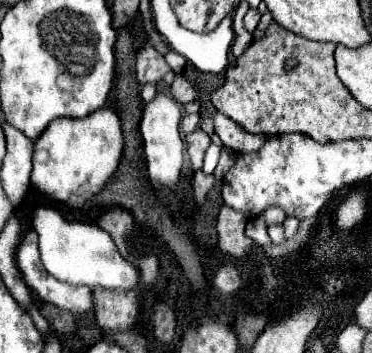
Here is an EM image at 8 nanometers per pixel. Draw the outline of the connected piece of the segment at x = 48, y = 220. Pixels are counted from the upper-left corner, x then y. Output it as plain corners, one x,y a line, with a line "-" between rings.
39,206
33,212
33,228
39,234
39,252
41,252
41,260
43,266
49,274
53,274
55,278
69,282
69,284
83,284
89,288
97,288
103,286
107,290
133,290
139,286
139,272
135,270
133,264
129,264
117,250
113,240
107,236
105,230
101,230
99,226
93,224
83,224
83,222
67,222
55,208
51,206

